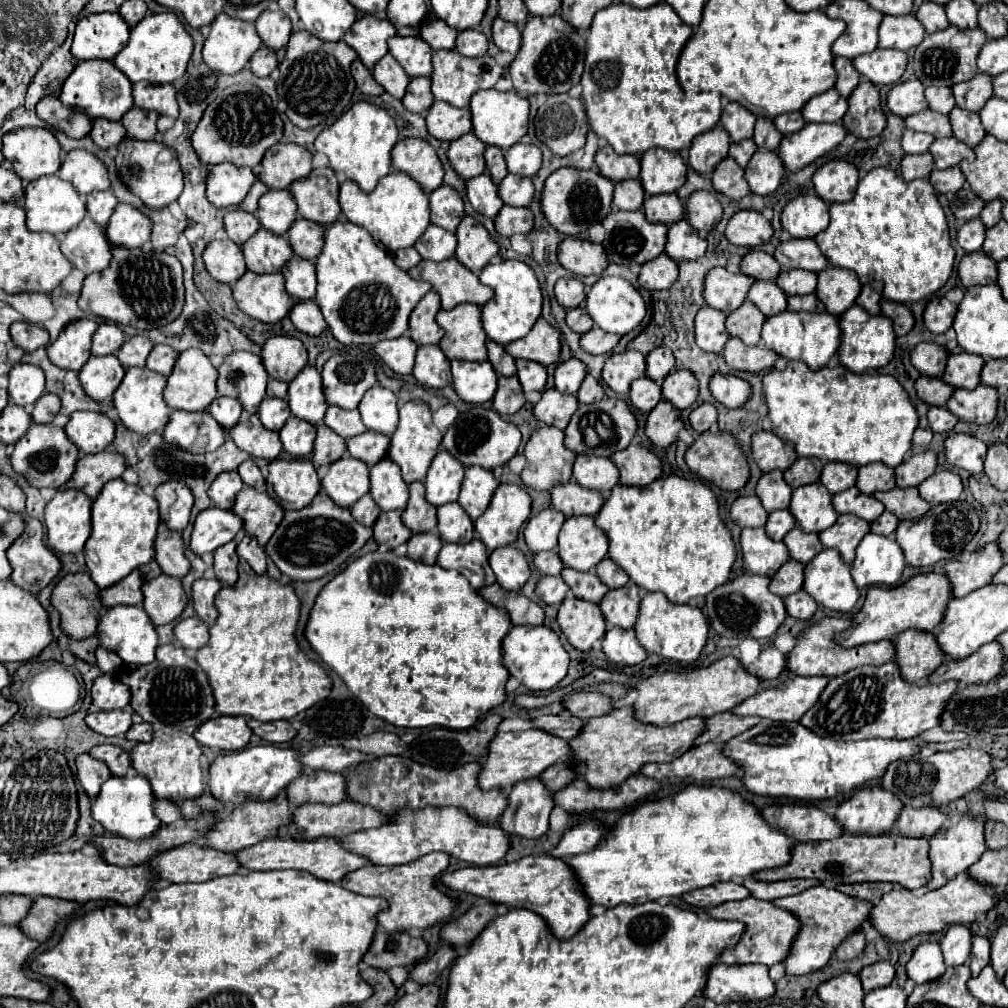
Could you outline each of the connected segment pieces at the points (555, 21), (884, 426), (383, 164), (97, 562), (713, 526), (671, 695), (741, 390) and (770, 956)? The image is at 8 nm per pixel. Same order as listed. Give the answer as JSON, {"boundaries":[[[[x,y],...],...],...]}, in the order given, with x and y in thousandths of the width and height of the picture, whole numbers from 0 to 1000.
{"boundaries":[[[[555,15],[525,17],[519,29],[519,43],[505,66],[509,86],[517,94],[563,92],[574,82],[580,63],[580,37]]],[[[783,358],[777,368],[759,370],[757,388],[761,390],[767,428],[789,439],[793,453],[836,457],[850,463],[874,457],[890,463],[904,445],[908,416],[912,414],[900,388],[884,372],[850,372],[834,362],[807,368],[797,358]]],[[[356,100],[328,126],[322,126],[313,138],[313,148],[326,156],[330,170],[340,170],[344,178],[352,180],[362,191],[370,189],[378,176],[388,168],[388,148],[396,138],[396,130],[386,112],[370,102]]],[[[122,475],[108,477],[98,493],[92,497],[92,527],[84,539],[84,559],[88,564],[90,574],[96,578],[98,584],[106,584],[120,574],[124,574],[132,564],[146,561],[154,551],[154,531],[158,523],[158,501],[156,495],[146,491],[138,481],[128,481]]],[[[664,471],[660,475],[652,475],[648,477],[646,481],[642,483],[620,483],[620,481],[610,481],[610,485],[606,487],[606,491],[602,493],[600,501],[596,503],[594,511],[592,511],[592,523],[598,523],[602,533],[604,533],[604,553],[640,586],[656,586],[662,590],[662,594],[666,598],[682,598],[686,596],[688,592],[699,592],[703,590],[707,584],[711,584],[713,580],[721,578],[723,576],[723,570],[725,570],[725,563],[731,555],[731,545],[729,545],[729,539],[727,539],[727,533],[725,533],[725,527],[721,525],[721,521],[715,517],[713,513],[713,497],[711,497],[711,491],[705,487],[705,483],[695,477],[695,475],[680,475],[680,473],[674,473],[674,471]]],[[[717,652],[703,662],[693,662],[686,666],[660,666],[638,674],[628,680],[632,684],[632,693],[628,697],[630,713],[636,717],[662,721],[684,711],[707,711],[717,705],[725,705],[729,699],[749,689],[753,684],[753,674],[739,664],[729,652]]],[[[709,370],[703,384],[707,394],[719,404],[735,404],[745,394],[745,382],[729,372]]],[[[747,890],[715,896],[711,900],[705,900],[701,904],[701,908],[709,910],[709,912],[727,912],[727,914],[739,916],[739,926],[731,936],[735,939],[729,938],[727,941],[719,941],[713,947],[713,953],[717,953],[717,955],[731,955],[731,949],[733,949],[733,955],[757,955],[761,959],[775,955],[781,949],[781,945],[785,943],[785,936],[789,932],[789,926],[793,924],[793,914],[787,910],[787,906],[781,906],[781,904],[769,900],[767,896],[753,894]]]]}

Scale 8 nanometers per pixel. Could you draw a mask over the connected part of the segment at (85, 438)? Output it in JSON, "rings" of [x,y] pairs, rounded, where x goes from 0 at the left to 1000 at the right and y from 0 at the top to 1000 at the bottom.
{"rings":[[[74,408],[64,422],[66,434],[84,449],[98,449],[104,447],[114,434],[114,420],[94,408]]]}

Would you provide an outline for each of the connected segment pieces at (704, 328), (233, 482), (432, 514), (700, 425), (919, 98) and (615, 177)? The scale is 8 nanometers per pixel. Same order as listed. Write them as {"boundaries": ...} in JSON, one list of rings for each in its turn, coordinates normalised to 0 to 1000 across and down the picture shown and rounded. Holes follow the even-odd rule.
{"boundaries":[[[[699,303],[689,314],[689,332],[691,342],[701,350],[715,350],[719,340],[723,338],[723,330],[719,326],[721,313],[713,307]]],[[[225,467],[215,473],[215,477],[209,481],[209,497],[217,505],[229,505],[233,499],[235,489],[241,485],[241,477],[235,467]]],[[[416,477],[406,481],[406,499],[400,507],[400,519],[410,529],[434,527],[434,503],[424,499],[422,481]]],[[[695,400],[691,404],[688,404],[686,412],[684,412],[684,420],[691,430],[703,428],[709,420],[711,420],[711,406],[705,400]]],[[[912,78],[890,82],[880,94],[880,106],[892,116],[902,116],[906,112],[918,110],[920,100],[918,100],[916,90],[918,90],[918,86],[916,86],[916,82]],[[896,108],[902,108],[902,114]]],[[[598,144],[592,154],[590,162],[594,166],[594,172],[606,180],[620,180],[620,178],[630,178],[634,176],[634,156],[626,154],[614,154],[608,152],[606,144]]]]}

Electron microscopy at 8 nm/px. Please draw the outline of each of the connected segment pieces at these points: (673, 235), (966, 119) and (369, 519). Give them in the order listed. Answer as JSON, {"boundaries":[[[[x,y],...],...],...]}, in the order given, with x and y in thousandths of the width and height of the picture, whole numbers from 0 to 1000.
{"boundaries":[[[[680,217],[664,225],[664,239],[660,251],[670,259],[689,259],[701,249],[701,239]]],[[[947,106],[941,112],[941,116],[943,116],[943,122],[945,122],[945,134],[961,146],[971,144],[975,140],[975,136],[979,134],[977,126],[973,124],[971,112],[963,112],[963,110]]],[[[364,489],[364,491],[360,491],[360,493],[348,503],[348,509],[350,509],[350,513],[352,513],[356,519],[370,523],[370,519],[372,519],[372,515],[376,513],[378,505],[374,503],[374,499],[372,499],[372,497],[368,495],[368,491]]]]}

